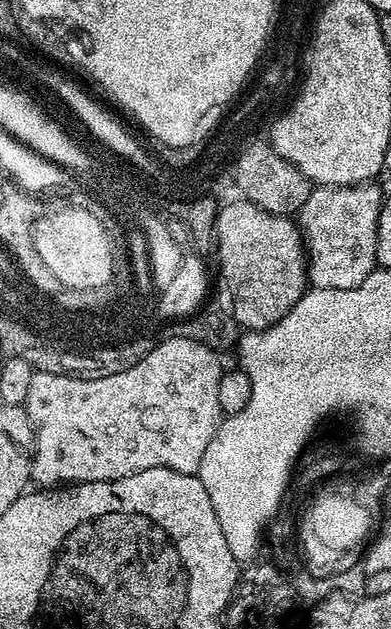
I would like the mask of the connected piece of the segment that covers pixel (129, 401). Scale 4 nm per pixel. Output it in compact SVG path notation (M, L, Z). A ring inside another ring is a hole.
M170 337L161 344L155 345L141 360L131 365L131 369L123 369L123 373L106 375L97 379L76 379L70 375L34 371L23 404L34 430L32 482L37 485L72 485L91 481L115 481L119 477L131 477L131 473L139 473L152 467L169 467L184 475L197 475L201 469L203 453L207 453L207 445L211 445L211 437L215 437L217 427L223 418L219 405L219 381L223 374L221 359L222 356L218 352L212 351L207 345L199 345L199 341Z

